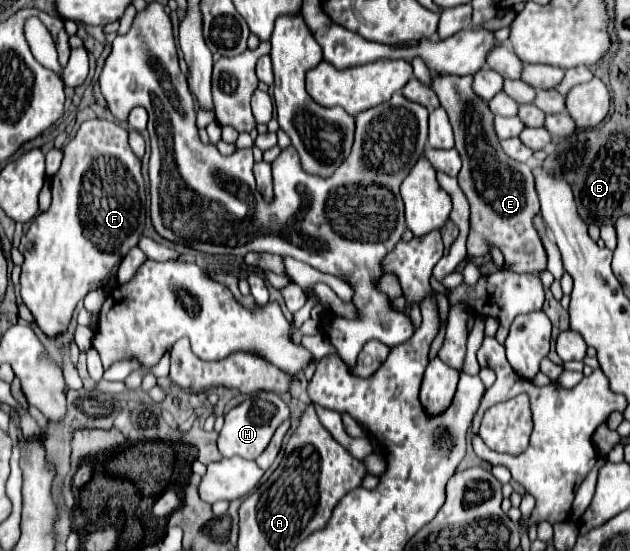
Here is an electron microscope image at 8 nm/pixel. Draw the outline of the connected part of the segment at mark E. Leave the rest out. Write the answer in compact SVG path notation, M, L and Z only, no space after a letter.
M433 76L433 86L431 86L439 98L439 104L449 114L453 136L455 136L455 148L463 160L461 172L457 174L457 182L471 206L471 232L467 238L467 252L471 256L485 258L489 256L489 244L495 244L503 252L505 262L511 266L513 272L539 274L547 268L547 254L537 234L537 228L533 224L533 218L539 214L539 198L535 192L533 174L527 164L519 164L511 158L505 158L505 152L501 150L499 138L495 136L495 130L493 130L493 114L487 102L481 100L477 94L473 94L471 82L473 82L473 76Z

